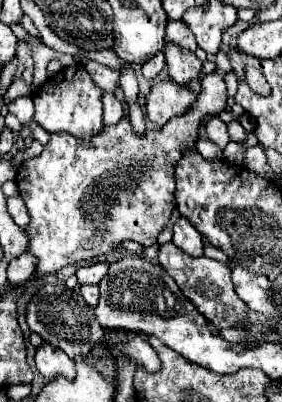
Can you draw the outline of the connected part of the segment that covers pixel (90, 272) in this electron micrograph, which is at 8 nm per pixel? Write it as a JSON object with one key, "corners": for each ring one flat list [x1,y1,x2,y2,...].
{"corners":[[97,262,93,266,81,266,75,276,79,280,79,284,99,284,103,280,103,276,107,276,109,264,107,262]]}

